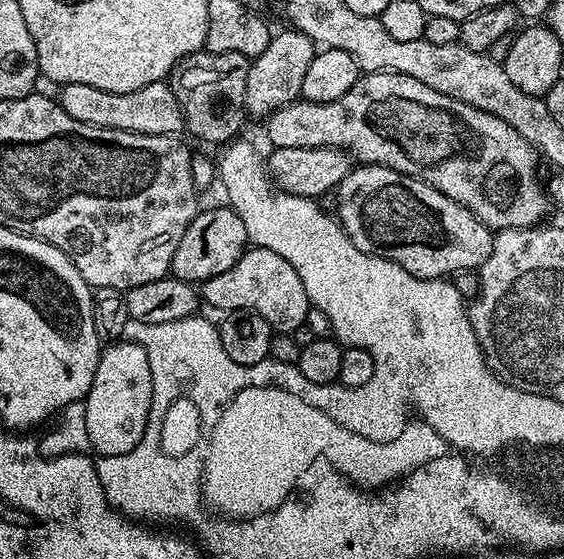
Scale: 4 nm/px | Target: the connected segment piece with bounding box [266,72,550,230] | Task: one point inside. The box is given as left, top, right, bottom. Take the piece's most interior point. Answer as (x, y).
(389, 119)

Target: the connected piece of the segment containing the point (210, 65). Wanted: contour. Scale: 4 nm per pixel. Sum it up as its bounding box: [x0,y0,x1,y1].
[170,50,249,146]

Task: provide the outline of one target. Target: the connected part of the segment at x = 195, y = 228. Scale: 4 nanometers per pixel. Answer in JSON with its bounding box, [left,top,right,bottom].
[171,206,249,282]

